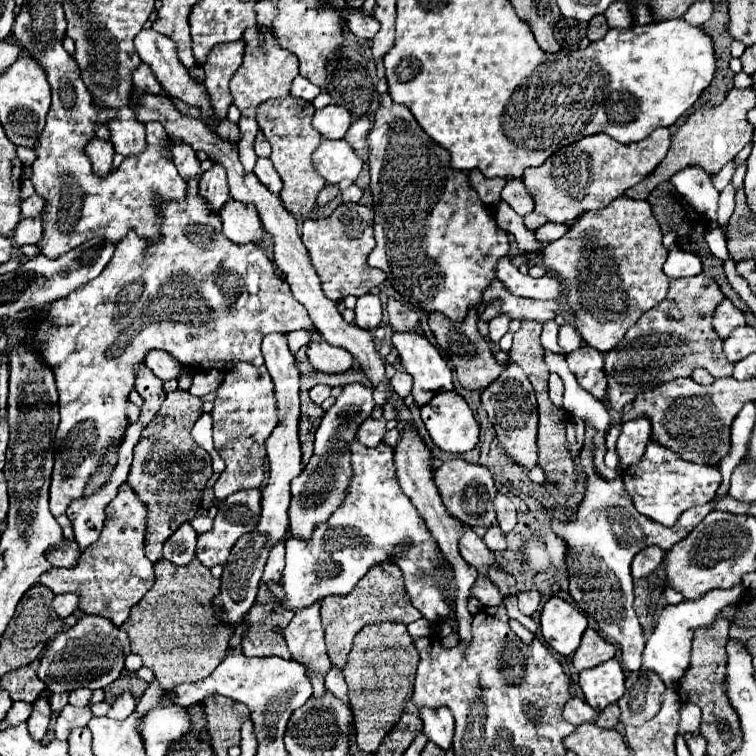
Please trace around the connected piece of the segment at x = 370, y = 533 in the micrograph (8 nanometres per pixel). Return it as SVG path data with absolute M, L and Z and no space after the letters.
M352 442L350 452L352 480L342 504L326 522L314 528L310 540L286 540L286 566L280 582L284 588L284 598L280 600L282 608L300 610L330 594L344 596L358 584L368 568L380 562L394 562L404 572L406 592L424 618L430 622L446 618L446 614L452 614L454 610L446 606L442 586L430 578L430 574L442 566L442 558L438 558L440 548L424 524L424 518L398 486L394 474L394 448L382 442L374 448Z

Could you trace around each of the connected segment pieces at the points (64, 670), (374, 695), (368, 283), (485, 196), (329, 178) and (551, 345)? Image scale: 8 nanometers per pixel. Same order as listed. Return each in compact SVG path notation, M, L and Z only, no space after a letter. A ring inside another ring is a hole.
M82 616L76 626L62 630L40 658L38 678L50 692L72 692L76 688L98 690L110 686L124 670L124 658L130 654L126 632L104 616Z
M380 622L364 626L356 634L342 674L348 684L350 708L354 712L356 744L362 752L376 754L382 738L404 714L414 692L416 666L418 652L414 648L414 638L406 632L406 624Z
M340 204L328 218L304 220L302 242L310 254L312 266L322 282L322 290L330 300L344 300L346 296L362 296L380 286L386 274L366 264L366 256L374 248L372 236L374 212L362 204Z
M472 170L468 176L470 176L472 188L478 192L478 196L480 196L480 200L484 204L490 206L490 204L500 202L500 192L502 192L502 188L506 184L504 178L486 178L480 170Z
M322 140L322 144L312 154L312 164L316 172L326 180L326 184L338 184L342 180L354 182L362 170L362 160L346 140Z
M548 320L544 324L544 330L542 330L542 346L552 352L552 354L558 354L558 356L566 356L566 352L558 346L558 324L554 320Z

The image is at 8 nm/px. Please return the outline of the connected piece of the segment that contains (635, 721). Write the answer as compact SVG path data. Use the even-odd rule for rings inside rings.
M646 668L630 672L626 678L626 692L618 700L618 706L622 710L620 722L624 726L646 724L650 718L654 718L654 714L658 714L664 690L666 686L656 672Z

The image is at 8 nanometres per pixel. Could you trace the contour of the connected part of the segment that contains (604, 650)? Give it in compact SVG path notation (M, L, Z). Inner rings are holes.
M588 628L582 636L580 648L574 652L572 664L578 672L582 672L582 670L594 668L594 666L614 658L614 654L616 654L616 648L610 642L606 642L604 638L600 638L596 630Z

